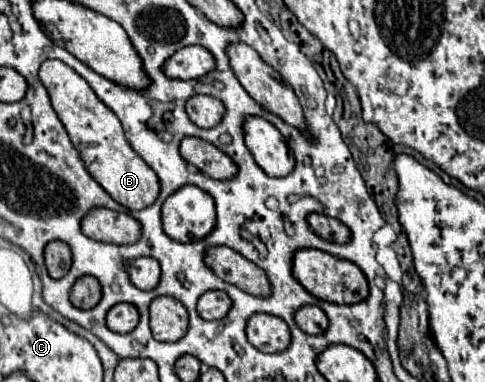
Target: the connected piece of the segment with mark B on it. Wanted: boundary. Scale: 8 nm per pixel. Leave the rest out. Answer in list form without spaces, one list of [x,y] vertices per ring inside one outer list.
[[[48,59],[40,65],[40,81],[48,89],[52,99],[52,107],[64,123],[74,147],[78,149],[82,161],[90,175],[110,193],[114,201],[130,211],[144,209],[158,199],[160,179],[158,175],[144,163],[144,159],[130,147],[124,137],[122,123],[90,89],[84,77],[80,77],[74,69],[58,59]]]

